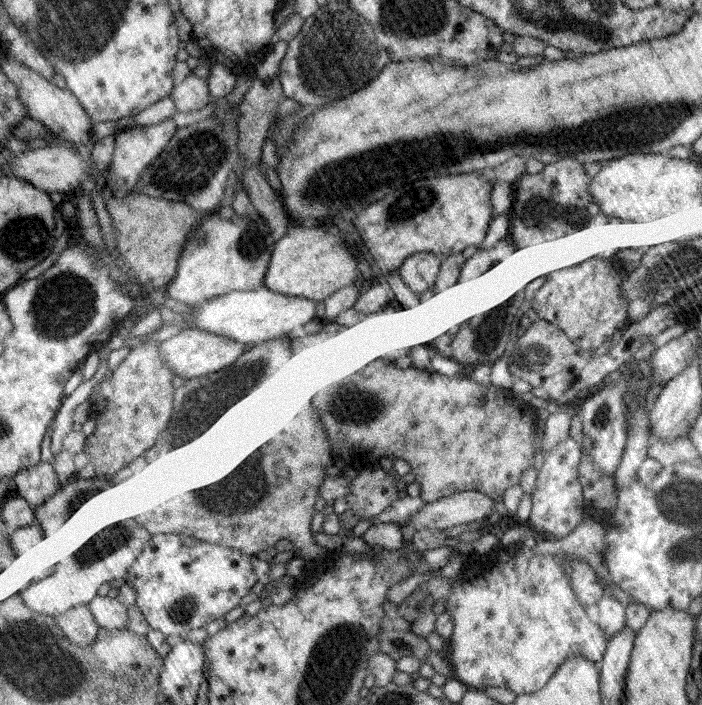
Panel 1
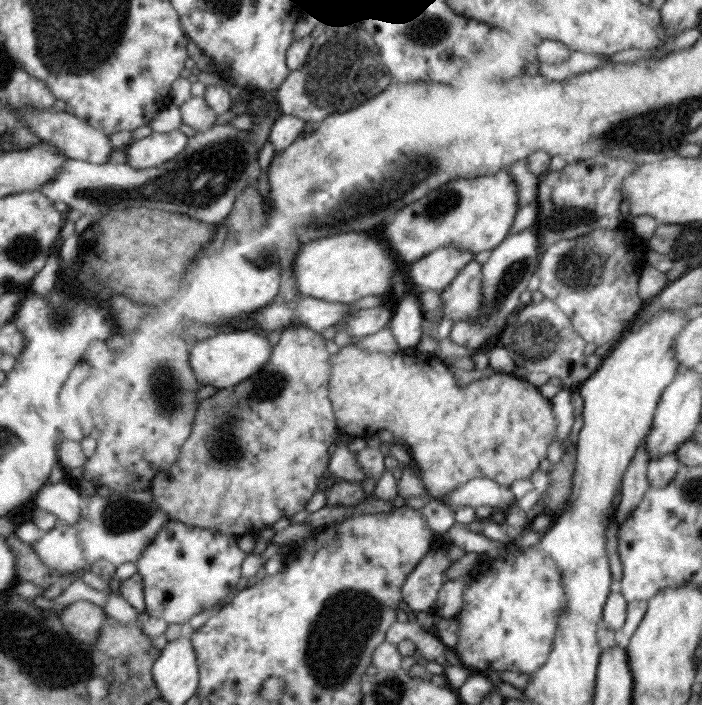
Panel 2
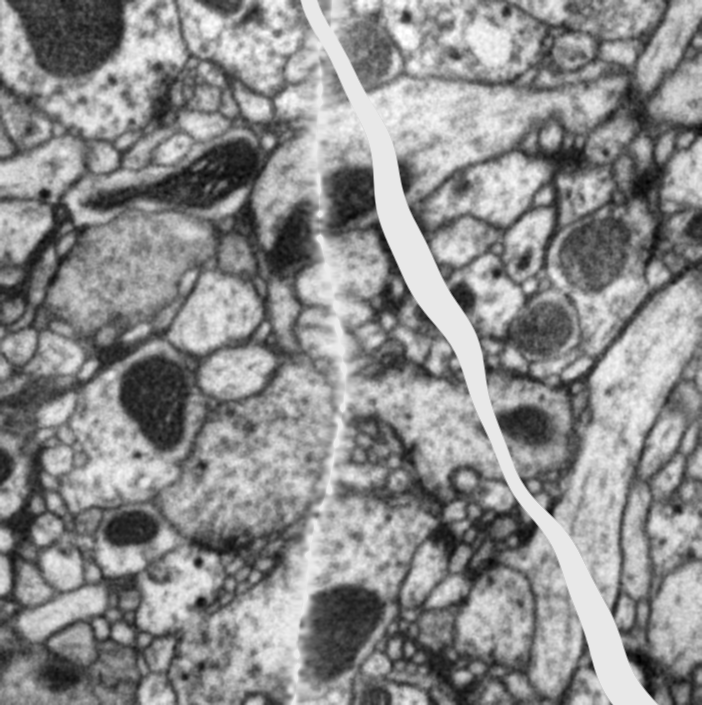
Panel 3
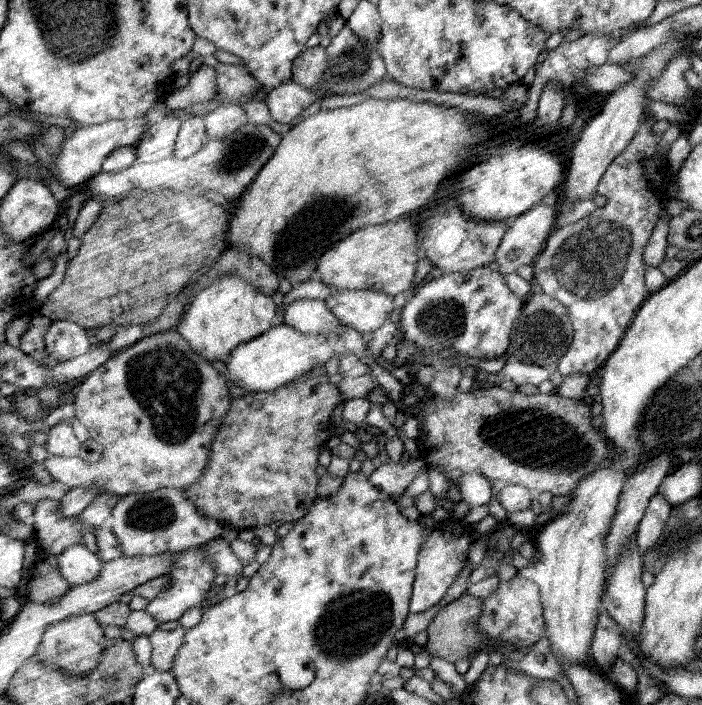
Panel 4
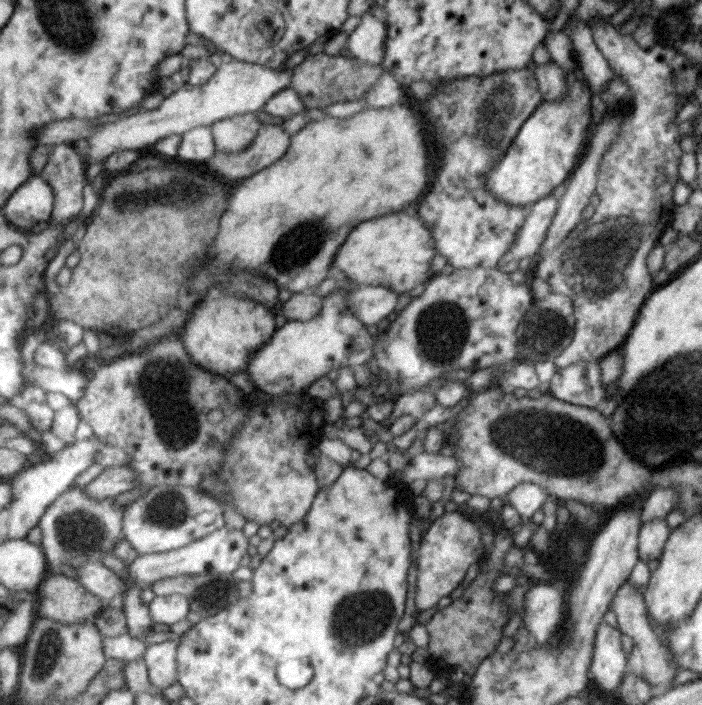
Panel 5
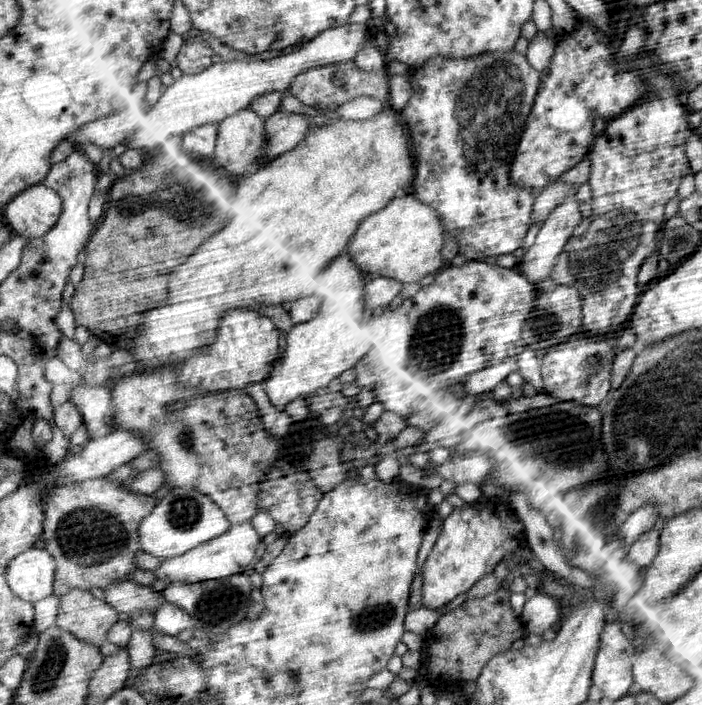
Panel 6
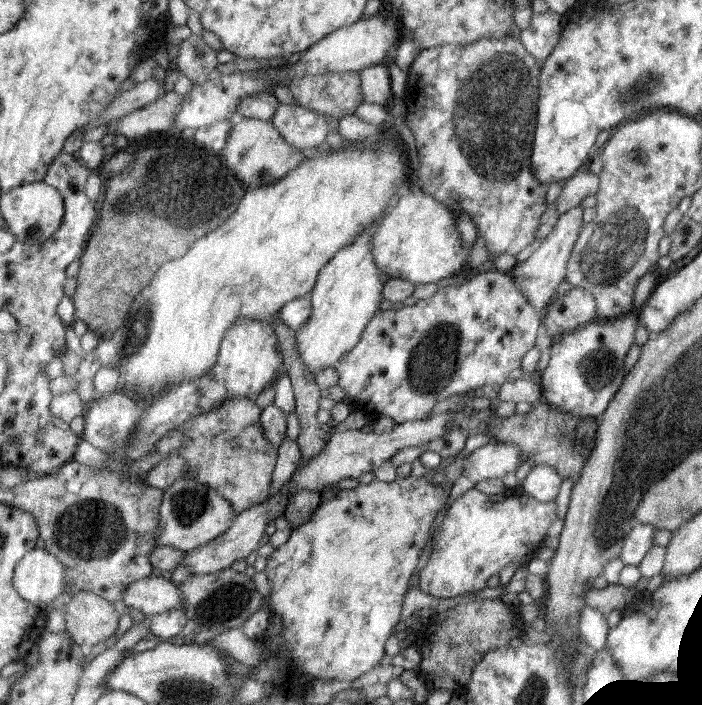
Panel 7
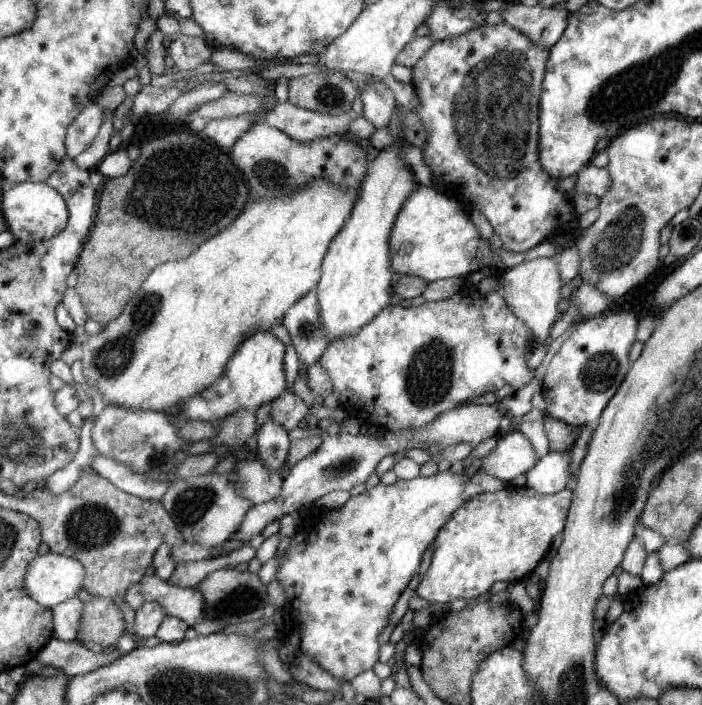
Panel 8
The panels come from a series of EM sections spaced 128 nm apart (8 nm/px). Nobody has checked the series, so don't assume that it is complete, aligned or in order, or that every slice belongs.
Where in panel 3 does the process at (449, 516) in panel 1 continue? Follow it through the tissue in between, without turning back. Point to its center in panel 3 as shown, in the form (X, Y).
(497, 496)

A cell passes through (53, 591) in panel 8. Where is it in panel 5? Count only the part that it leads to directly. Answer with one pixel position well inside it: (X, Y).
(19, 565)

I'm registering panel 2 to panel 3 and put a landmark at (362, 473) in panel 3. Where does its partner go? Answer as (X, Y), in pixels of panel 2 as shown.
(374, 473)

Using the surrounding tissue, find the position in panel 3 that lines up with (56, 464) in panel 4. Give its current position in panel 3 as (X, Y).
(49, 474)

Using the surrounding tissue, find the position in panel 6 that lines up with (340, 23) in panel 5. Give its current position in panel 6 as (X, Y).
(336, 19)

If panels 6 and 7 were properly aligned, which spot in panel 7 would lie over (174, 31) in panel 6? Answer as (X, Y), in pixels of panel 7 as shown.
(178, 35)

